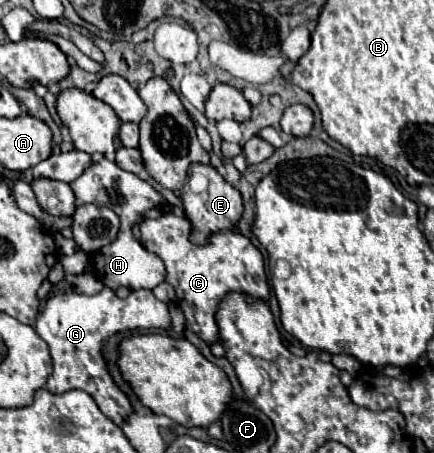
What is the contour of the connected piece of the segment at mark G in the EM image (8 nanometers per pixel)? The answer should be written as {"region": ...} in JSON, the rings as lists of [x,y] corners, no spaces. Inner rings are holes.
{"region":[[[104,288],[94,296],[76,294],[74,290],[60,296],[50,296],[42,306],[34,326],[38,336],[50,346],[54,360],[54,372],[48,378],[48,390],[54,394],[84,390],[94,398],[98,408],[120,426],[122,420],[132,412],[132,404],[128,396],[112,382],[100,350],[104,336],[130,328],[170,328],[168,306],[156,300],[152,290],[134,290],[124,300],[118,298],[110,288]]]}

